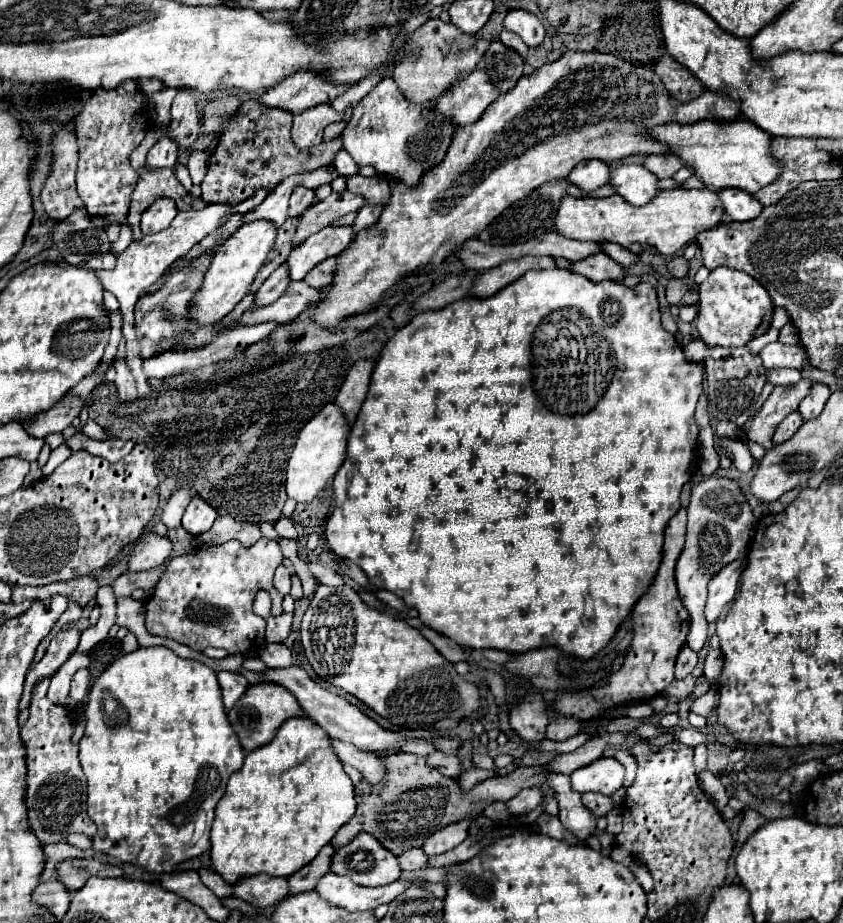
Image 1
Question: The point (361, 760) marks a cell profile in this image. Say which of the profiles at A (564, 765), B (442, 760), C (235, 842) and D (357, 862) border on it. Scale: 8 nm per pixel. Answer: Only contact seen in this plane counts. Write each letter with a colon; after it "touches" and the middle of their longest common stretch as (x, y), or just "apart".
A: touches (385, 774)
B: apart
C: touches (336, 753)
D: apart

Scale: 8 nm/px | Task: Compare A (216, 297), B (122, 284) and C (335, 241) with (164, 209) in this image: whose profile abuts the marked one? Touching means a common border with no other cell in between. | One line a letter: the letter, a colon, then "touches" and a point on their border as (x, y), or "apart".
A: apart
B: touches (163, 229)
C: apart

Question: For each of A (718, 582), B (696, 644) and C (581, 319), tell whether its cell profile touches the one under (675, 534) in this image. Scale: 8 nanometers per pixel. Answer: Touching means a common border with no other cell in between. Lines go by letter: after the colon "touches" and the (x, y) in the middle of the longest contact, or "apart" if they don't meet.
A: apart
B: touches (674, 575)
C: touches (659, 562)

